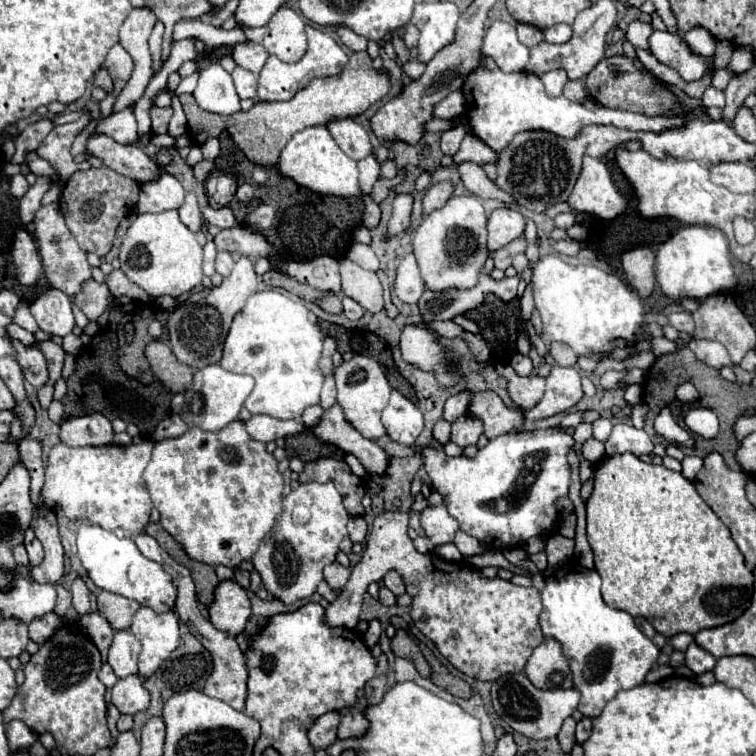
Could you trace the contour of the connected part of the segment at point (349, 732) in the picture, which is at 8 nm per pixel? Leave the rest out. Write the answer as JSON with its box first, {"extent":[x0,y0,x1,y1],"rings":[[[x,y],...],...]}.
{"extent":[338,711,368,739],"rings":[[[350,711],[348,715],[342,717],[338,725],[338,739],[348,739],[348,737],[362,737],[368,729],[368,721],[360,711]]]}

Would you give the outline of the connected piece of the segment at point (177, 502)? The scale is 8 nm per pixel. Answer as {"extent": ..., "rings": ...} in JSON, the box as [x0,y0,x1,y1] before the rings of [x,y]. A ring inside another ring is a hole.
{"extent":[144,421,293,569],"rings":[[[232,421],[218,433],[192,427],[176,439],[158,441],[144,471],[144,481],[154,507],[160,511],[160,525],[182,545],[188,557],[212,567],[226,565],[234,569],[240,561],[254,555],[260,541],[270,533],[276,515],[282,511],[284,497],[293,489],[291,470],[278,473],[276,465],[272,453],[266,453],[266,445],[252,441],[242,421]]]}

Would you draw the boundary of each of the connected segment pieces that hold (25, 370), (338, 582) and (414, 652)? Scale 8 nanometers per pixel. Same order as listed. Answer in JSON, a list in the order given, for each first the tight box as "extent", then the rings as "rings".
[{"extent":[10,339,48,389],"rings":[[[18,339],[10,341],[16,349],[16,361],[22,369],[22,375],[28,383],[32,383],[36,389],[42,387],[48,379],[48,369],[46,369],[46,359],[44,353],[40,349],[40,343],[32,343],[32,345],[24,345]]]},{"extent":[324,563,350,591],"rings":[[[330,563],[330,565],[324,567],[324,579],[328,581],[328,585],[334,591],[342,589],[348,583],[348,577],[350,577],[350,569],[342,567],[340,563]]]},{"extent":[392,629,430,677],"rings":[[[402,629],[396,631],[396,635],[394,635],[394,639],[392,639],[392,653],[394,653],[396,657],[402,657],[402,659],[412,661],[414,667],[416,667],[416,671],[418,671],[422,677],[430,677],[430,665],[426,663],[426,659],[424,659],[424,655],[420,653],[418,645],[406,635],[406,631],[402,631]]]}]

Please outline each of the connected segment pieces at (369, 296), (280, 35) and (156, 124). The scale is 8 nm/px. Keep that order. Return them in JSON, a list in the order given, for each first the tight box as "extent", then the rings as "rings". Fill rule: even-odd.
[{"extent":[340,259,384,315],"rings":[[[344,259],[340,263],[340,275],[342,275],[342,291],[344,295],[352,297],[356,303],[360,303],[368,313],[376,315],[384,309],[384,289],[374,271],[366,271],[352,263],[350,259]]]},{"extent":[242,7,306,63],"rings":[[[284,7],[264,27],[242,27],[242,31],[250,43],[258,43],[270,55],[276,55],[278,59],[292,63],[306,53],[304,27],[304,19],[290,7]]]},{"extent":[150,106,173,135],"rings":[[[153,106],[150,110],[152,132],[155,135],[167,133],[167,124],[173,115],[173,109],[165,109]]]}]

